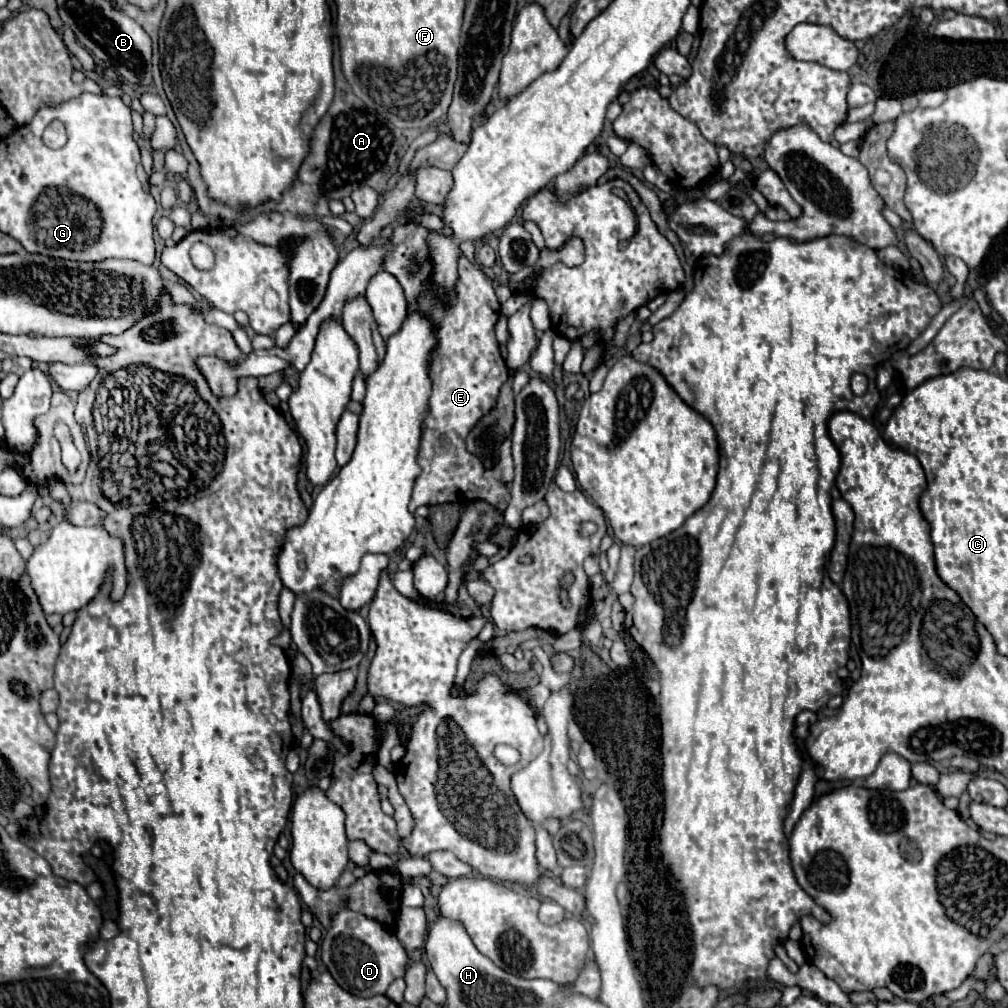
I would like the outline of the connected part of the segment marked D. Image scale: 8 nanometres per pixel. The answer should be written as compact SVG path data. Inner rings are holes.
M341 910L337 916L333 916L333 924L323 936L321 960L341 988L351 992L353 996L373 998L377 994L385 994L387 986L397 976L405 974L407 952L395 938L395 934L379 922L351 910ZM351 920L357 920L357 926L351 928Z

